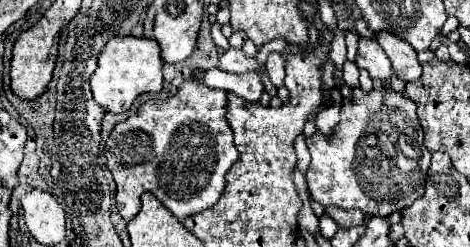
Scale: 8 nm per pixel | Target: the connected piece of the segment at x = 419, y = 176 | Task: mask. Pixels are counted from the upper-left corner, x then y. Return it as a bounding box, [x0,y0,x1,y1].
[306,87,430,217]

